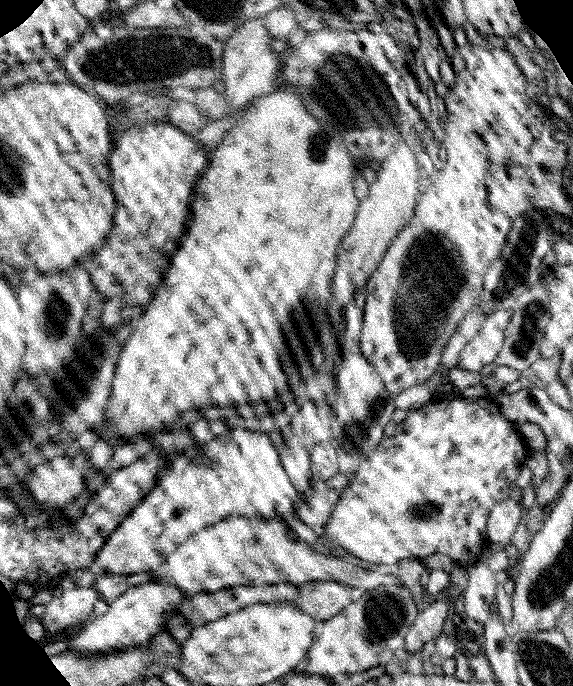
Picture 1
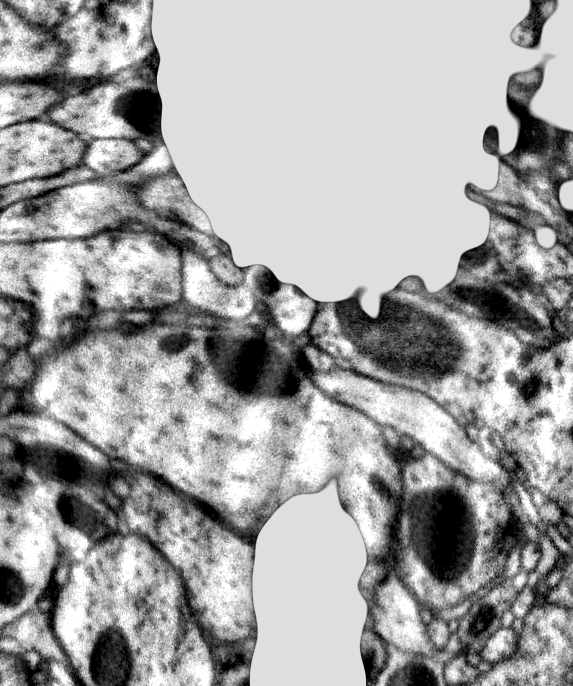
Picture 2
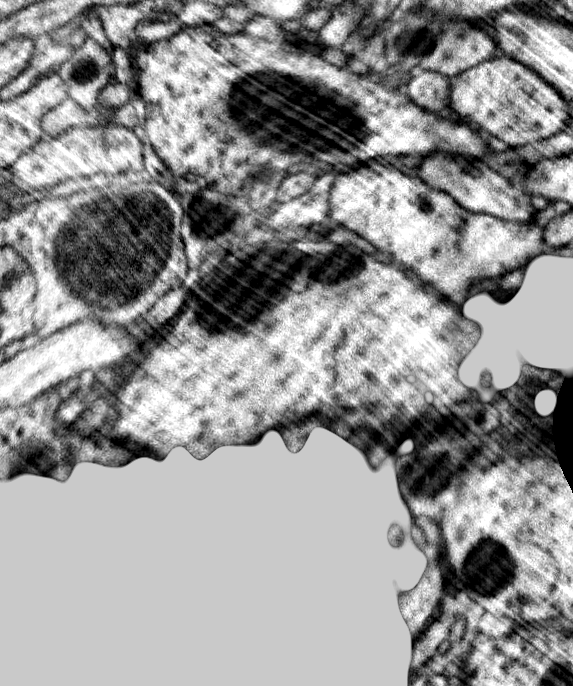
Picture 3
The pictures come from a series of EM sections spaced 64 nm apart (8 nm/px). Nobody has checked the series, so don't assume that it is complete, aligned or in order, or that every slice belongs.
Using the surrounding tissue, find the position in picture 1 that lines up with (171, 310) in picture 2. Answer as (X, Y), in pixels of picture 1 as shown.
(260, 425)

